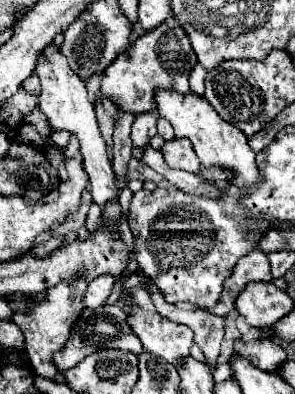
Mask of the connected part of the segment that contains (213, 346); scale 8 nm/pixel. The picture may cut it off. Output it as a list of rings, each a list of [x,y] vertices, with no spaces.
[[[149,283],[147,290],[156,310],[163,317],[185,324],[195,332],[195,342],[201,346],[203,354],[207,356],[207,364],[213,366],[225,334],[225,316],[215,316],[211,312],[199,312],[199,310],[182,310],[165,302],[164,296],[155,284]]]

